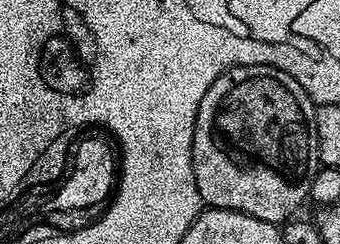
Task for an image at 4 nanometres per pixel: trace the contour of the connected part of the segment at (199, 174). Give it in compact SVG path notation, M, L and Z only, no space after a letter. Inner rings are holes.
M236 66L223 72L207 88L195 124L193 175L202 203L214 210L243 212L264 222L290 221L296 215L293 213L307 202L319 169L316 119L317 106L295 76L274 66Z

